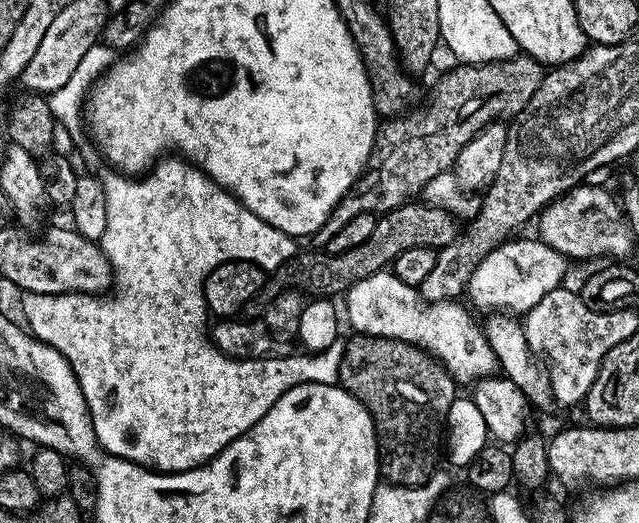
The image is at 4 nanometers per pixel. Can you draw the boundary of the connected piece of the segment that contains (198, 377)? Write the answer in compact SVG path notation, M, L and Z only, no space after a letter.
M165 158L152 169L152 172L144 178L130 178L121 174L116 178L112 190L106 191L107 198L107 230L103 230L100 238L101 249L109 259L112 268L111 280L117 289L113 296L105 294L86 294L83 292L26 292L20 298L21 312L25 315L24 323L28 331L45 344L50 344L71 366L71 370L77 376L77 385L81 387L81 393L85 399L85 405L89 408L89 417L93 420L93 429L99 438L99 442L113 456L124 460L134 460L136 464L152 465L158 472L185 472L188 468L198 467L219 455L223 449L235 438L244 436L279 402L279 398L287 390L291 390L300 384L337 384L339 374L339 362L343 358L344 343L340 339L331 342L321 352L309 352L296 356L275 356L266 359L237 359L221 352L216 343L211 339L211 313L205 306L205 279L223 262L232 260L251 260L255 264L280 266L287 260L292 260L295 255L294 237L288 236L283 230L263 222L251 210L247 210L237 197L219 187L214 180L209 179L200 168L186 162L181 158Z

